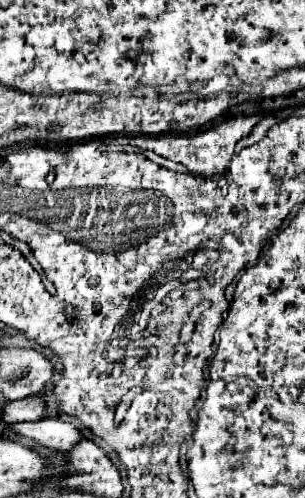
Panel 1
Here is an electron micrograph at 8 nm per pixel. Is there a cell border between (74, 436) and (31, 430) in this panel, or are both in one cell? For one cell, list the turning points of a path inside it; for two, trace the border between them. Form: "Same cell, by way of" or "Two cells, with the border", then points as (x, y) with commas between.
Same cell, by way of (53, 432)

